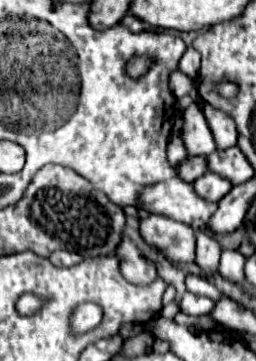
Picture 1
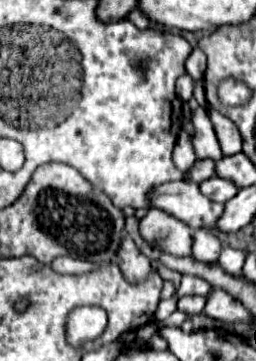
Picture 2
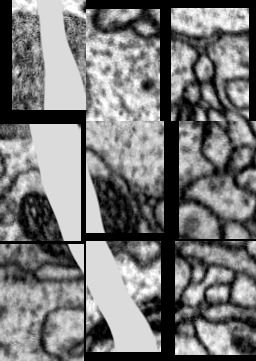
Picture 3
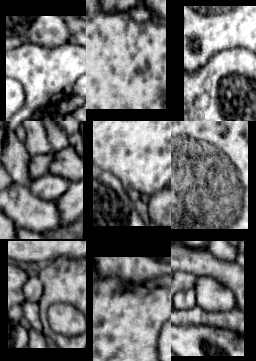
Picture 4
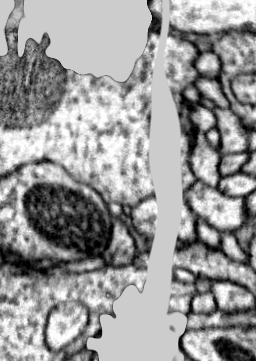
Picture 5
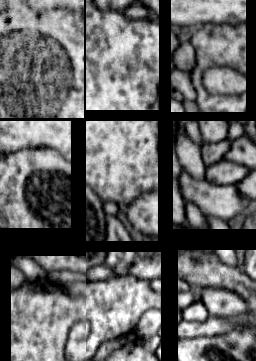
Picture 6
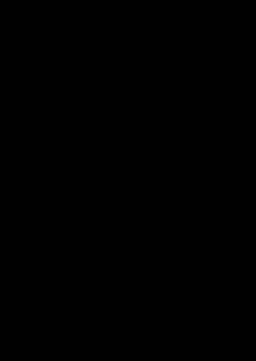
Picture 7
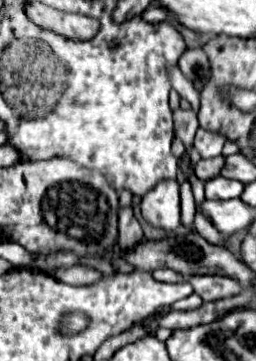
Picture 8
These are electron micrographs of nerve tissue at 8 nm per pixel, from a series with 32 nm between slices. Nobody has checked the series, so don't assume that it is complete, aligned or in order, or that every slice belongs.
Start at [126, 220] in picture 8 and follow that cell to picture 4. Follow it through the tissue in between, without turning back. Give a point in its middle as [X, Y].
[49, 31]

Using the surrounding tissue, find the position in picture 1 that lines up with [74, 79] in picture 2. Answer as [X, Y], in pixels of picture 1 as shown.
[71, 81]

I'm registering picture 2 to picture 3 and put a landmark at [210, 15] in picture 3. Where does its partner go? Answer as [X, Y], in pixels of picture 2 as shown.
[206, 9]

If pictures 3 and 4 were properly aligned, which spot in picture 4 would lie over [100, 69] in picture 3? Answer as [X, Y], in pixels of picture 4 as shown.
[93, 54]

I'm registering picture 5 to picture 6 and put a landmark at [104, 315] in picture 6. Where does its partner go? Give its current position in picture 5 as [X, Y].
[100, 304]

